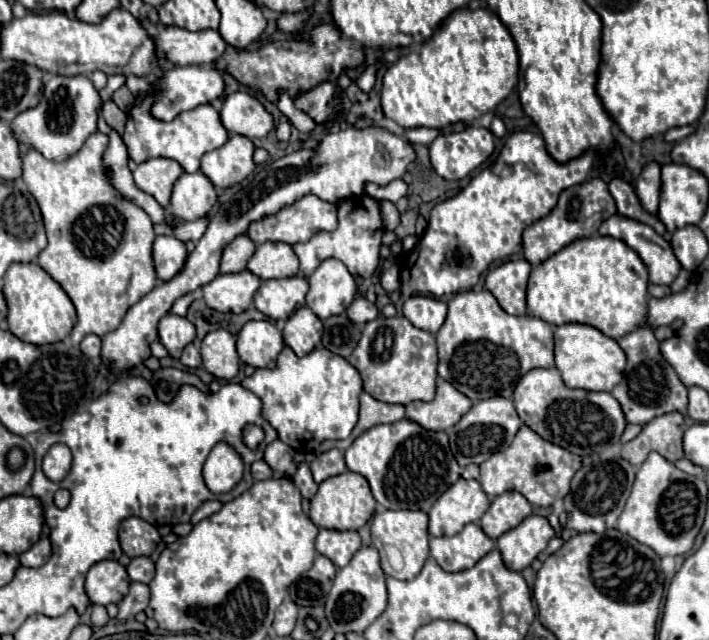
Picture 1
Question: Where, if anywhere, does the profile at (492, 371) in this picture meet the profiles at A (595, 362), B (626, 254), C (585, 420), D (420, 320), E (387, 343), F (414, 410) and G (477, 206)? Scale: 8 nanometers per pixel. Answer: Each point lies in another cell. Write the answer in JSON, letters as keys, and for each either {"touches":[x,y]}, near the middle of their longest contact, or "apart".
{"A":{"touches":[553,347]},"B":{"touches":[541,319]},"C":{"touches":[526,374]},"D":{"touches":[444,320]},"E":{"touches":[437,355]},"F":{"touches":[455,388]},"G":{"touches":[464,290]}}

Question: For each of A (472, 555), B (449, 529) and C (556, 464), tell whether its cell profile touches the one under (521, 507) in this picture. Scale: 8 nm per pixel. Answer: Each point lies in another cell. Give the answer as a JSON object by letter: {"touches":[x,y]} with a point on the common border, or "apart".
{"A":{"touches":[486,533]},"B":{"touches":[486,510]},"C":{"touches":[518,493]}}

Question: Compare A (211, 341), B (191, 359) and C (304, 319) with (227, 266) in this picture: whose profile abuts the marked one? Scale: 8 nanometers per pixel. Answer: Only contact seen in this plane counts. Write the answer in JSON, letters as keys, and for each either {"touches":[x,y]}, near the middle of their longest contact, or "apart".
{"A":"apart","B":"apart","C":"apart"}

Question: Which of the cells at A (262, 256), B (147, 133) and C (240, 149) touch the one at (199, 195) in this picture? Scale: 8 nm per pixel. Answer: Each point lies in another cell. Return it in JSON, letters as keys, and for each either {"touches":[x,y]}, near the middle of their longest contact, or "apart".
{"A":"apart","B":{"touches":[191,172]},"C":{"touches":[209,179]}}

